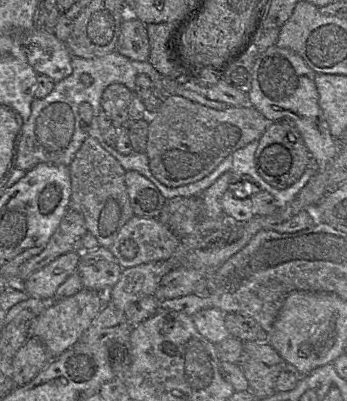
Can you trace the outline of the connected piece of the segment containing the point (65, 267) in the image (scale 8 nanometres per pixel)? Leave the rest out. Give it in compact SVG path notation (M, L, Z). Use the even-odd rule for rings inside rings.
M81 252L65 253L40 270L32 273L25 281L26 293L46 302L53 301L57 288L77 270Z

